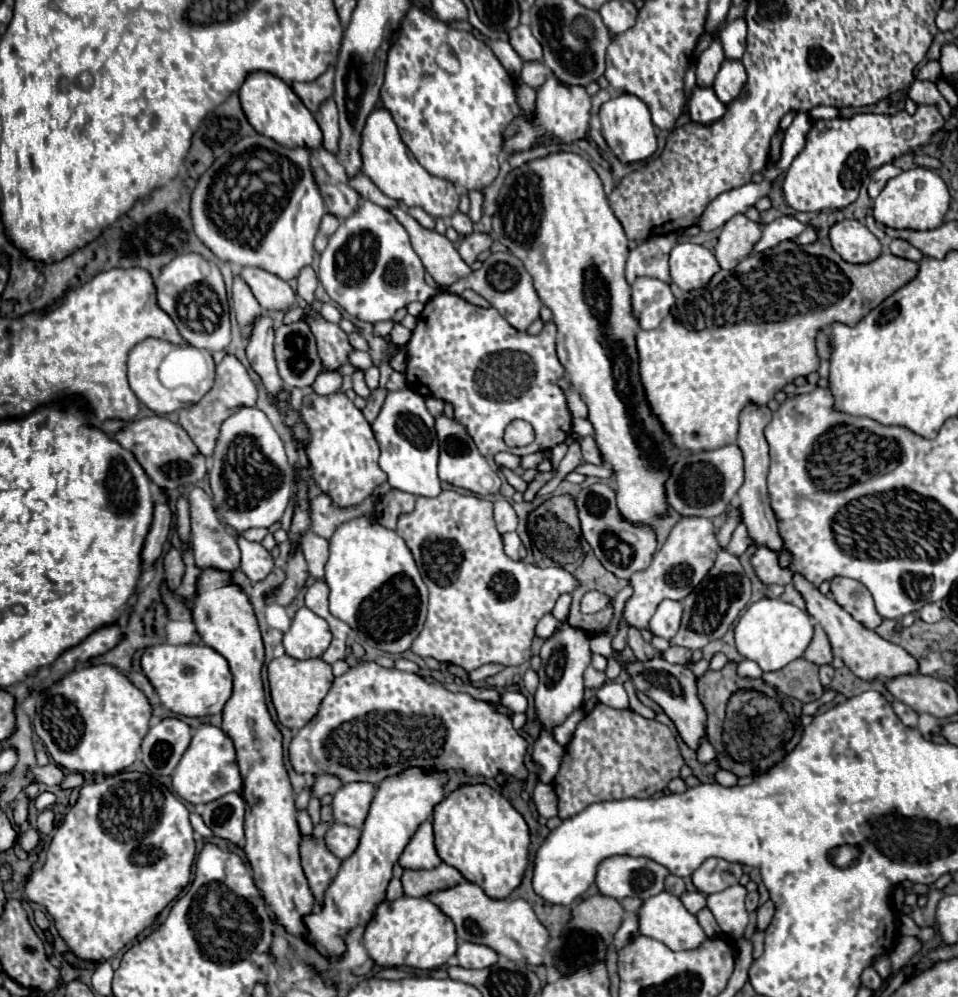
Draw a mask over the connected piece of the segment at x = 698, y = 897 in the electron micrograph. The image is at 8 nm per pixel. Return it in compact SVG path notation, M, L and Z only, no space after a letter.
M694 890L694 892L684 892L684 894L680 896L680 900L682 900L682 904L686 906L686 910L692 912L692 914L696 914L700 908L706 906L706 896L704 896L702 892L698 892L698 890Z

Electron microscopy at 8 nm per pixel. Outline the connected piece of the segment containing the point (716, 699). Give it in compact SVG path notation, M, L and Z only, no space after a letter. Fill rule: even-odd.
M728 662L722 670L714 672L706 672L702 678L698 678L698 696L700 702L704 704L706 712L714 710L714 708L726 708L728 698L736 692L736 690L754 690L752 688L752 680L740 678L736 674L736 664Z

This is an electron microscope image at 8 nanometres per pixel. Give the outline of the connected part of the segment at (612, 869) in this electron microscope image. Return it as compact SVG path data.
M610 856L598 864L596 886L600 894L616 900L628 896L646 900L664 890L666 876L668 870L650 858Z

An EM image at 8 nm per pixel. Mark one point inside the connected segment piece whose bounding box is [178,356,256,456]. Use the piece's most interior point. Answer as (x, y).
(232, 388)

